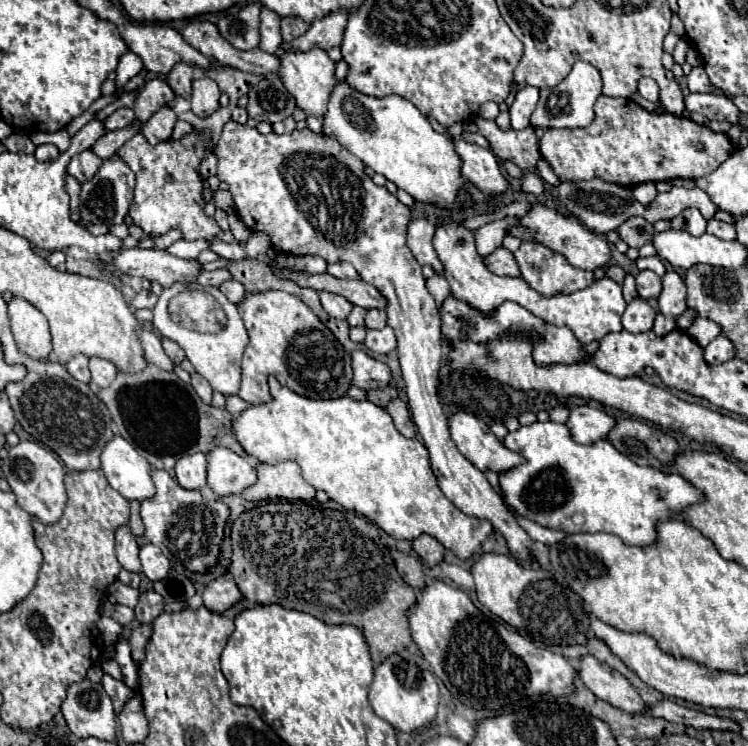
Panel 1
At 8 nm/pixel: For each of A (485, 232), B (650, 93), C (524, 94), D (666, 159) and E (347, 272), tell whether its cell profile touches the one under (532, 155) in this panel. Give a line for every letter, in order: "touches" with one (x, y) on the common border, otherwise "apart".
A: apart
B: apart
C: touches (520, 129)
D: touches (539, 149)
E: apart

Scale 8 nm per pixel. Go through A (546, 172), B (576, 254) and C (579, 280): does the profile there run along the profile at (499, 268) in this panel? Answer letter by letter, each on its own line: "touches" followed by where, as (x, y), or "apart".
A: apart
B: apart
C: touches (517, 264)

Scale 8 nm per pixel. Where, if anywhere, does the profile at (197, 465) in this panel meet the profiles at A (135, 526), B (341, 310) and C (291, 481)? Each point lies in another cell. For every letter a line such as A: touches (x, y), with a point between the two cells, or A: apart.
A: apart
B: apart
C: apart

